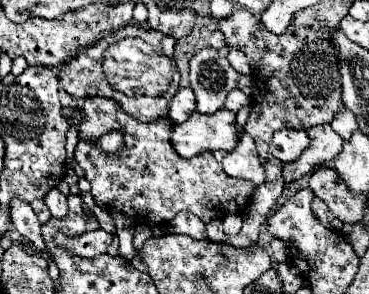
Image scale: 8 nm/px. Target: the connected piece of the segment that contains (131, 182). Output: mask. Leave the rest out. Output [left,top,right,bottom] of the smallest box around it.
[74,99,254,225]

